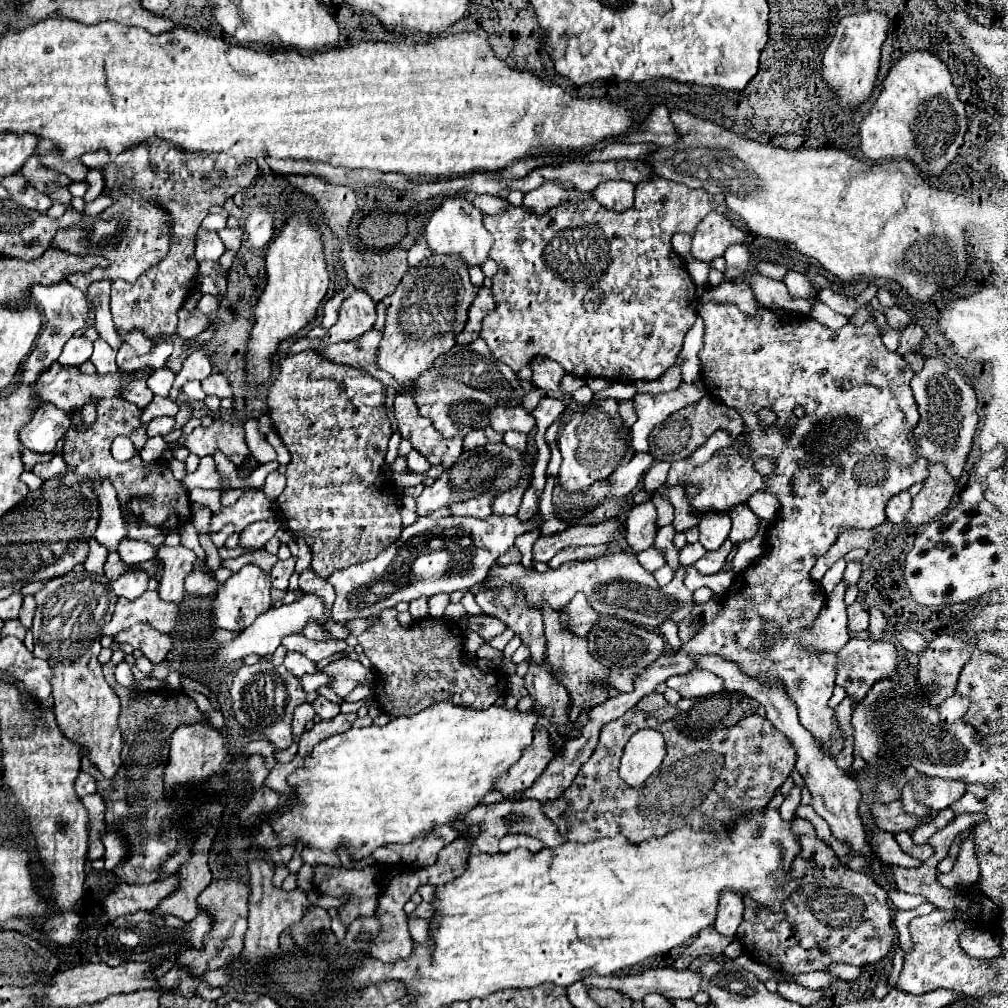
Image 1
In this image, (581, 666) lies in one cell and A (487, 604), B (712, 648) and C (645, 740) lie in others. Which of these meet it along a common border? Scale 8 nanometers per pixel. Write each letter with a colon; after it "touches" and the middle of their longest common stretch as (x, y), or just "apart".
A: touches (544, 634)
B: touches (599, 704)
C: apart

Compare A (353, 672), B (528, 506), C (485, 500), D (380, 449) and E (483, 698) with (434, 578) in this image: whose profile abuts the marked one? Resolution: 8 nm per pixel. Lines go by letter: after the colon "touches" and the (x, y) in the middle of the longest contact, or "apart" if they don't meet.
A: apart
B: touches (522, 520)
C: touches (471, 516)
D: touches (368, 560)
E: touches (386, 608)

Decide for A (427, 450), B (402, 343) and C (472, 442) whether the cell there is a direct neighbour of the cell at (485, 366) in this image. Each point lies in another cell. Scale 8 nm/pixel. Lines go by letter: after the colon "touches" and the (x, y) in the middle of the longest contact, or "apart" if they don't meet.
A: touches (430, 420)
B: touches (433, 366)
C: touches (480, 428)

